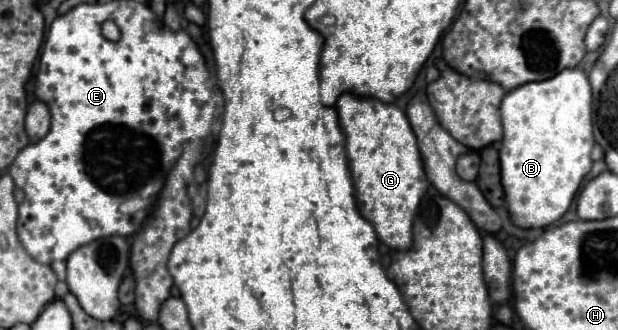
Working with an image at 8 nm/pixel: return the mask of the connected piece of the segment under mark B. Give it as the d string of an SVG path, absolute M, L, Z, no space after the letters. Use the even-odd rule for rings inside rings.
M579 67L563 69L555 77L545 81L531 81L505 93L501 101L503 121L503 147L501 157L501 181L505 189L505 201L509 215L519 227L545 227L561 219L569 209L583 177L591 171L591 149L595 145L591 129L591 85L585 71Z

